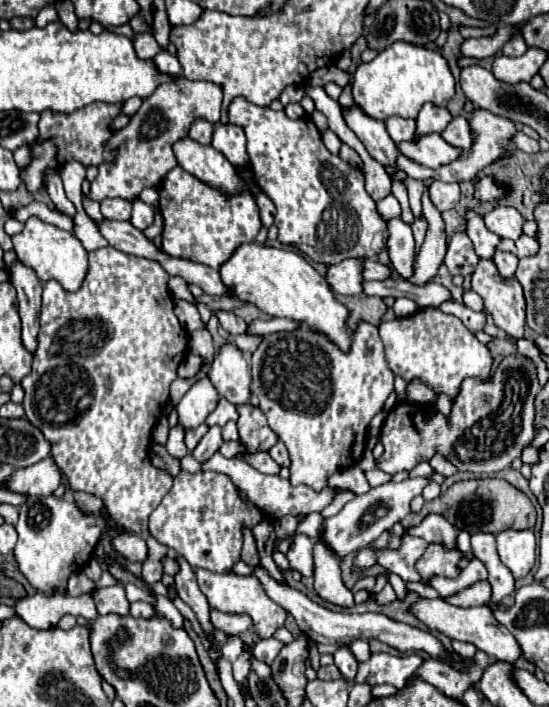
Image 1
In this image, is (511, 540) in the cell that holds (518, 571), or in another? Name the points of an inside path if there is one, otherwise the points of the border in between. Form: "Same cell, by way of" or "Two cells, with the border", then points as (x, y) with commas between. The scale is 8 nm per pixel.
Same cell, by way of (512, 556)

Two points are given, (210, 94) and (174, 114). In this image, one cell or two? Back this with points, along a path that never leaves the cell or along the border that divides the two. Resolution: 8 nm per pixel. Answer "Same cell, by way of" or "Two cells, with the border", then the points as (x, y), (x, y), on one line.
Same cell, by way of (191, 100)

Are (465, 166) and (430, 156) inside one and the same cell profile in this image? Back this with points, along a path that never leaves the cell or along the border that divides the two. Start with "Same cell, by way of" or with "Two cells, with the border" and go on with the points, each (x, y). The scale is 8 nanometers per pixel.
Two cells, with the border (399, 152), (402, 152), (412, 161), (432, 169), (438, 169), (438, 167), (453, 163), (456, 159), (459, 159), (459, 156), (463, 156), (464, 153)

